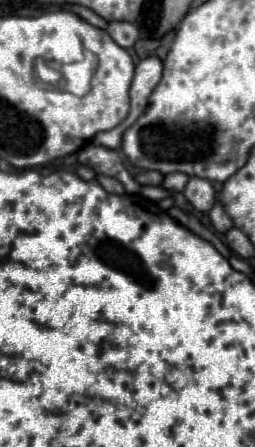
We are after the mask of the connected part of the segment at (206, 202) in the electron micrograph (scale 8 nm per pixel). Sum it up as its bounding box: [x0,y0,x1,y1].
[184,176,216,212]

